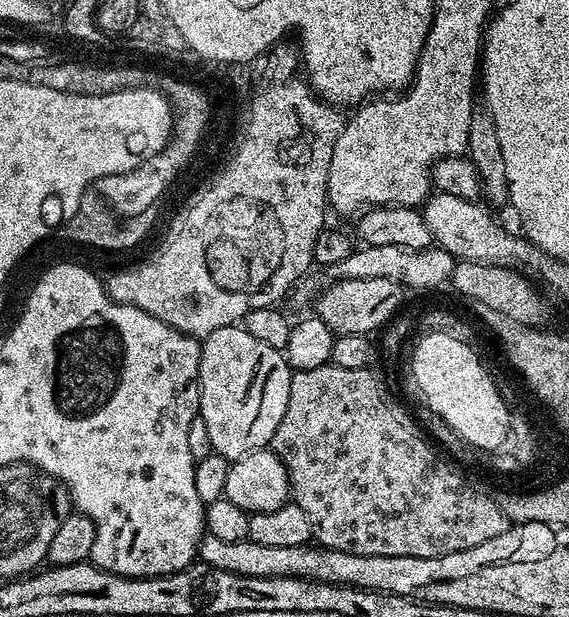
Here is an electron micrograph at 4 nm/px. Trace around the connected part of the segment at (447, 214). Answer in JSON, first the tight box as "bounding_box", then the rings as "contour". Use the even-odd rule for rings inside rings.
{"bounding_box":[422,191,529,264],"contour":[[[439,191],[433,192],[422,205],[424,223],[433,242],[439,248],[445,249],[451,257],[460,261],[481,261],[482,264],[492,261],[527,261],[529,242],[523,236],[515,237],[514,234],[507,233],[487,211],[489,212],[483,204],[476,201],[458,199],[458,195],[446,195]]]}

